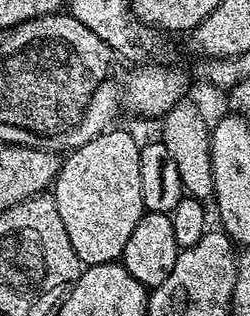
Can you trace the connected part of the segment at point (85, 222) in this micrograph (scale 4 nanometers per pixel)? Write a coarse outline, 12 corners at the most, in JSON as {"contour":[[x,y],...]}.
{"contour":[[140,141],[70,150],[52,196],[83,266],[118,261],[144,212]]}

